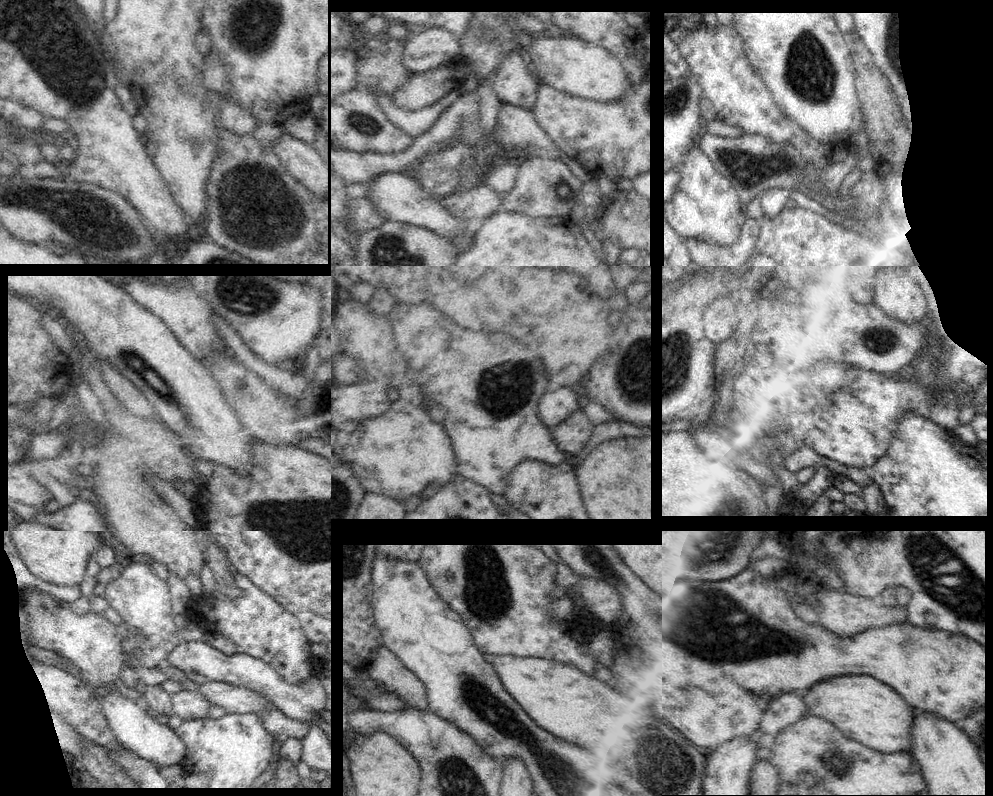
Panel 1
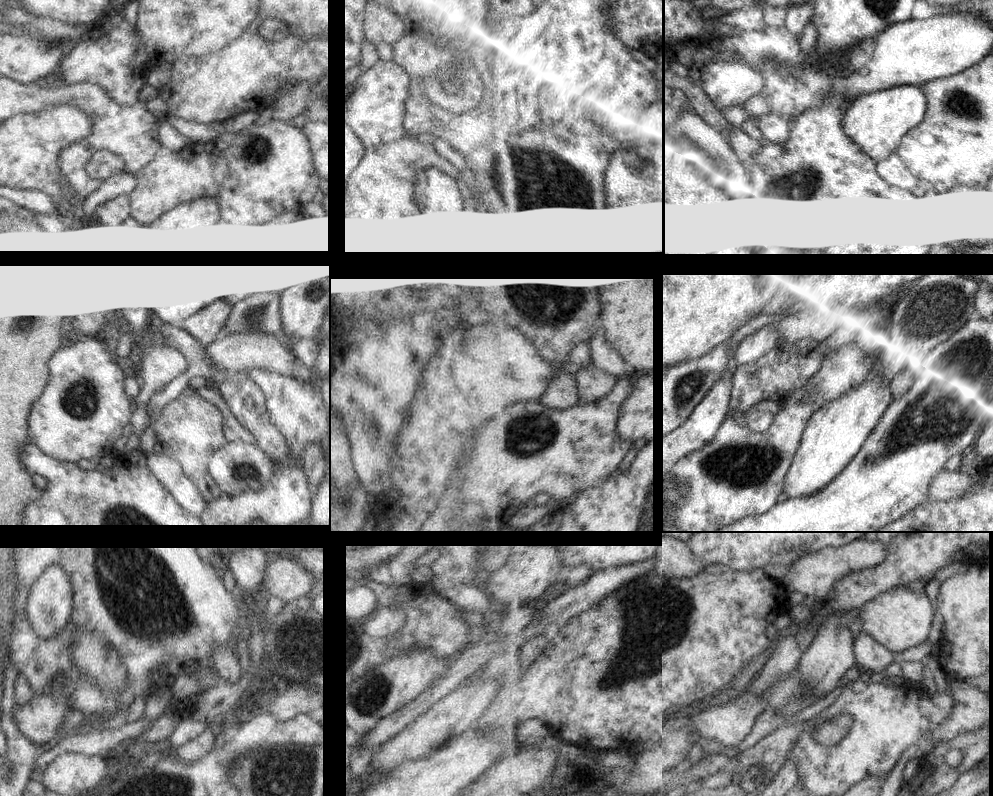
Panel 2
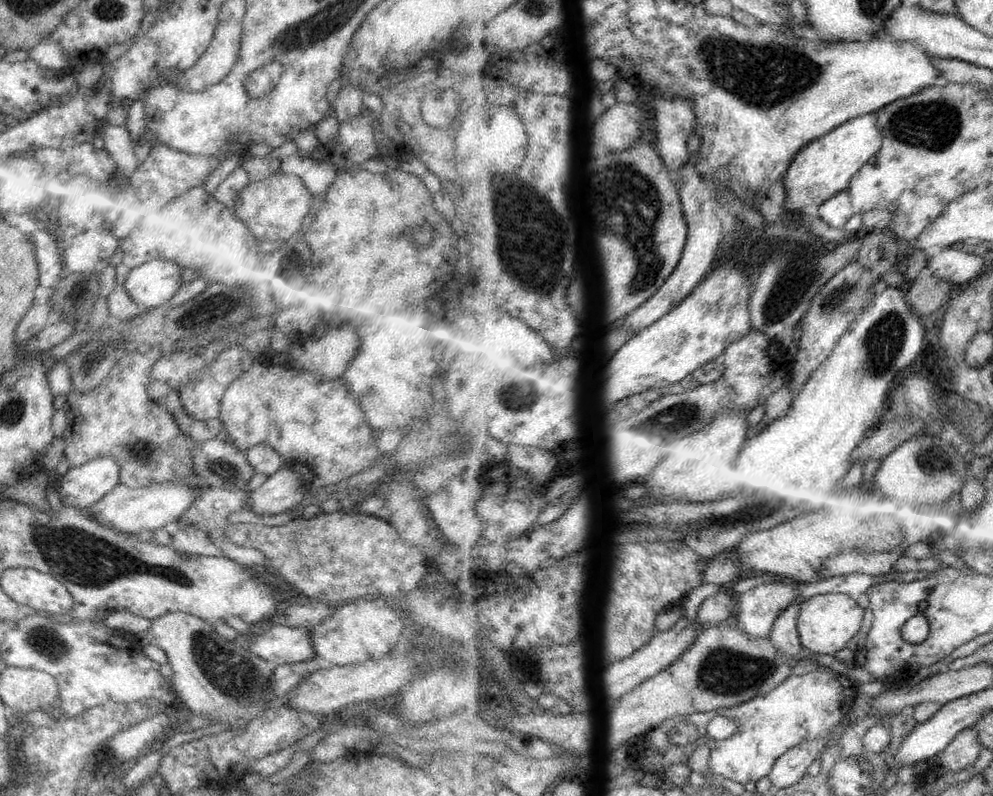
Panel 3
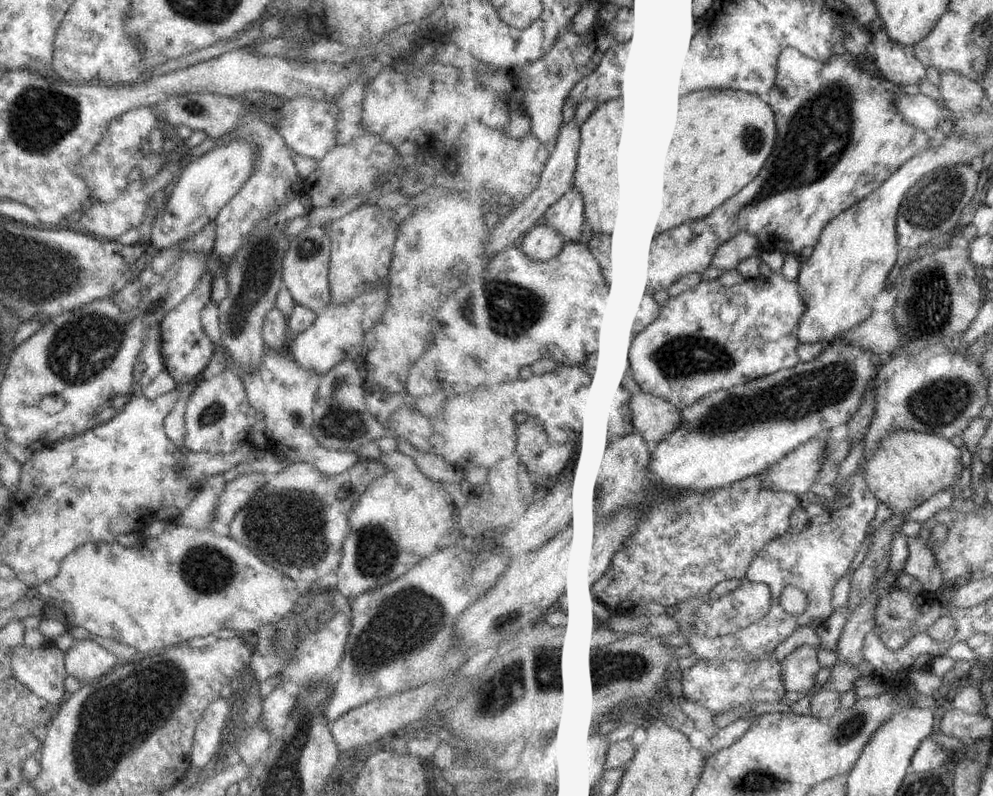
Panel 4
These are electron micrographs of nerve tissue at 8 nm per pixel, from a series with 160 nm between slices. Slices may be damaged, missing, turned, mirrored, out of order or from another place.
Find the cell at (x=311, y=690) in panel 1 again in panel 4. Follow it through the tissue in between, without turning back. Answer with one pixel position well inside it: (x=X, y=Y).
(x=801, y=668)

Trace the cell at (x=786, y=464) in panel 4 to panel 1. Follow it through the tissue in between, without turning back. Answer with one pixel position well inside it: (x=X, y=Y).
(x=392, y=678)

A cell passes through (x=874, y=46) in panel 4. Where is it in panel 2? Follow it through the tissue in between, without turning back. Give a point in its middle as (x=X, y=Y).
(x=895, y=170)

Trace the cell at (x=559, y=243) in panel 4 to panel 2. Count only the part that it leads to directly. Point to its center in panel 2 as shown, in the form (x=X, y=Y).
(x=562, y=394)

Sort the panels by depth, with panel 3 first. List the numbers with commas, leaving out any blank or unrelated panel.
3, 2, 1, 4

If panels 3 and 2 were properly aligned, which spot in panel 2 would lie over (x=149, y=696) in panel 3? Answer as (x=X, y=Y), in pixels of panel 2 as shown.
(x=192, y=787)

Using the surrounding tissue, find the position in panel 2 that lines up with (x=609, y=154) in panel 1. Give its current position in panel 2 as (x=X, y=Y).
(x=289, y=195)

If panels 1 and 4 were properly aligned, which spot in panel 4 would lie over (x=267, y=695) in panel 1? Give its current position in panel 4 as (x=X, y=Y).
(x=858, y=588)

